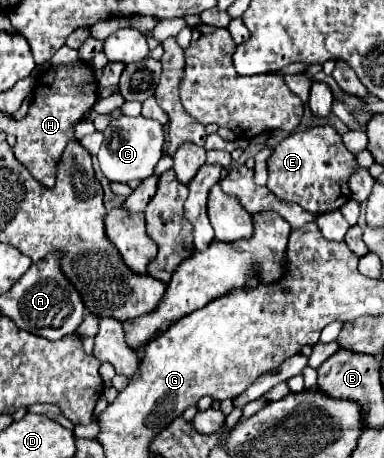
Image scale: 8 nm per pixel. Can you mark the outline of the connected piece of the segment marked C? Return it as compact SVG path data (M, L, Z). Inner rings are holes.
M122 115L118 119L112 119L112 123L104 129L104 143L98 151L98 163L102 173L106 175L106 179L110 181L118 181L118 183L128 183L132 179L146 179L154 173L156 163L162 157L164 151L164 125L136 115L136 117L128 117Z

